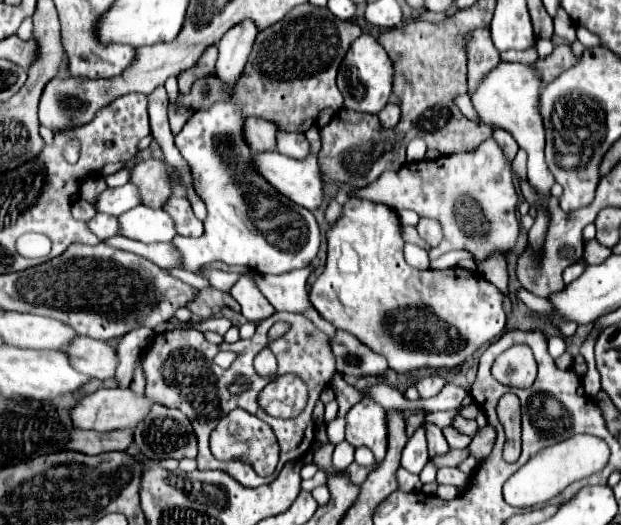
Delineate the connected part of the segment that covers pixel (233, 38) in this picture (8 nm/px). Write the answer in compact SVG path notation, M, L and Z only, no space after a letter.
M245 19L231 27L231 31L227 31L227 35L223 35L223 39L217 43L219 47L217 75L219 79L223 79L227 87L231 87L239 79L243 63L251 53L251 43L255 41L255 35L257 35L255 21Z

